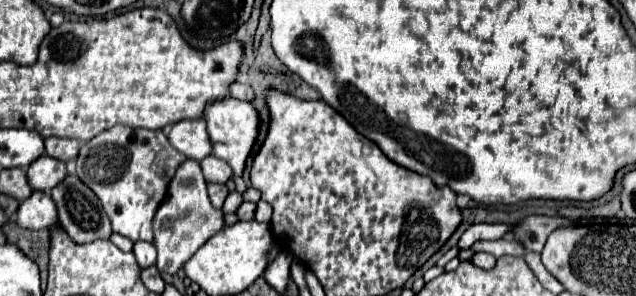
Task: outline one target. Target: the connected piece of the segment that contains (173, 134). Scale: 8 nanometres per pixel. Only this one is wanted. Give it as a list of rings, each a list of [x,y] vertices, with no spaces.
[[[202,118],[180,120],[170,128],[166,128],[166,136],[178,152],[182,152],[186,158],[192,158],[192,160],[202,160],[212,150],[212,144],[206,132],[206,122]]]

